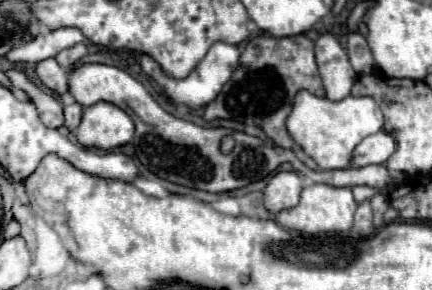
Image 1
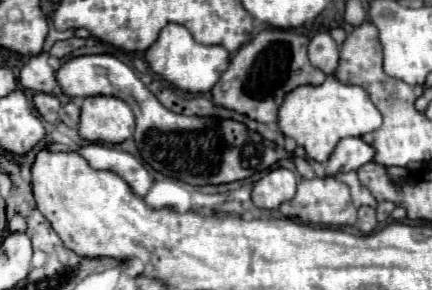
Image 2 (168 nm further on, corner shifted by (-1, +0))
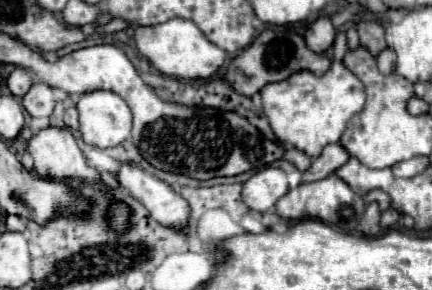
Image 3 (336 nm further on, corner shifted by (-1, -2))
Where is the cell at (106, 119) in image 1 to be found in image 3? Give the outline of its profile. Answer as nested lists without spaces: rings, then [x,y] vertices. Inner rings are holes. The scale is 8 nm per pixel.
[[[96,90],[82,94],[78,100],[80,134],[86,144],[112,148],[130,138],[132,112],[114,92]]]

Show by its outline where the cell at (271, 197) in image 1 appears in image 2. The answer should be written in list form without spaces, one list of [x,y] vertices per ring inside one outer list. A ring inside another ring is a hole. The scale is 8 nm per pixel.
[[[274,168],[264,174],[252,188],[252,202],[256,208],[274,210],[296,194],[296,174],[284,168]]]

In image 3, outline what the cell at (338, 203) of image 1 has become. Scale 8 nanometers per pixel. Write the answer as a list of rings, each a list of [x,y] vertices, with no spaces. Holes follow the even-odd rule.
[[[332,174],[332,178],[324,178],[320,182],[304,182],[298,188],[290,190],[280,202],[276,202],[276,214],[284,220],[304,220],[304,218],[314,218],[322,220],[326,224],[338,226],[344,232],[354,232],[366,204],[362,196],[358,196],[342,178]]]

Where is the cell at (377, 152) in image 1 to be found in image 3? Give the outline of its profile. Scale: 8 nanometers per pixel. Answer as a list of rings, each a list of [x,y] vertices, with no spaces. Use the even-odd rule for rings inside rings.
[[[330,144],[322,150],[320,158],[316,158],[312,162],[312,168],[308,172],[304,172],[304,180],[306,182],[322,180],[322,178],[334,174],[338,168],[342,168],[348,160],[350,160],[350,152],[342,144]]]

